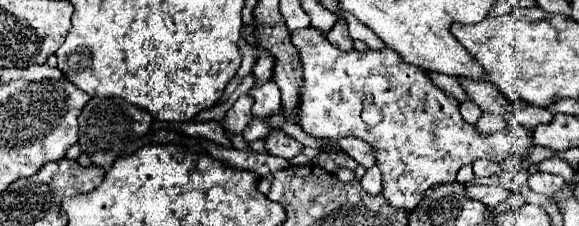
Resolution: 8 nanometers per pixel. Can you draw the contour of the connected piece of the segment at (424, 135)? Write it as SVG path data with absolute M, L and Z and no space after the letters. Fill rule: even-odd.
M303 28L291 34L291 40L295 48L301 54L303 70L305 70L305 84L301 88L301 104L299 104L299 124L301 128L311 134L313 138L325 138L325 140L339 140L347 136L357 136L371 144L377 152L377 166L383 174L383 196L389 200L395 208L413 210L423 200L425 190L437 184L455 182L457 170L463 164L471 164L477 158L487 158L491 162L503 162L507 156L523 158L527 154L527 146L531 144L531 130L523 126L509 126L501 132L493 134L479 134L475 126L467 124L459 114L459 102L435 86L431 78L425 74L425 70L415 68L411 64L405 64L399 54L395 54L391 48L383 50L349 50L343 52L329 44L325 34L317 28ZM367 102L373 102L381 114L383 120L375 126L369 126L361 120L361 112Z

